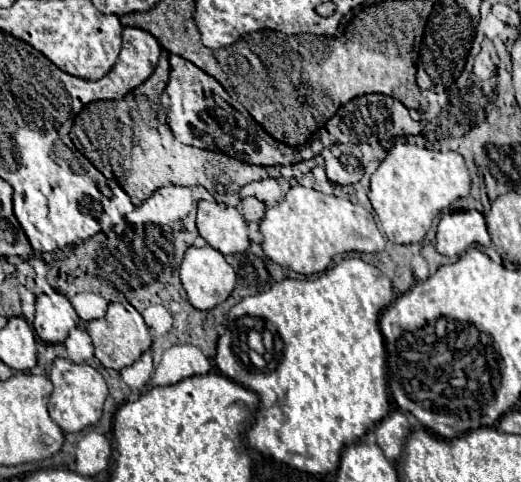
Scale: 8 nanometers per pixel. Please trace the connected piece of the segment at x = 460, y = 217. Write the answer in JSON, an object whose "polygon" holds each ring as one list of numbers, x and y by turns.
{"polygon":[[478,211,444,213,436,231,436,249,442,255,460,255,470,245,490,247,490,235,486,231,484,215]]}

